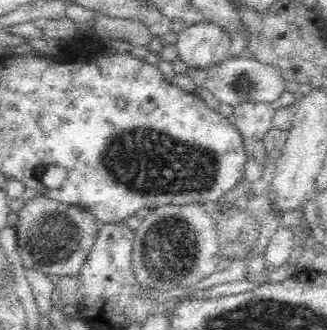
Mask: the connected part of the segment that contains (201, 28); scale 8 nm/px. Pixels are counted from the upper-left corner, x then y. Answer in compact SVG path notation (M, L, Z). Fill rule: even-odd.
M204 20L179 31L175 46L186 65L205 70L231 58L230 44L231 35L226 29Z

